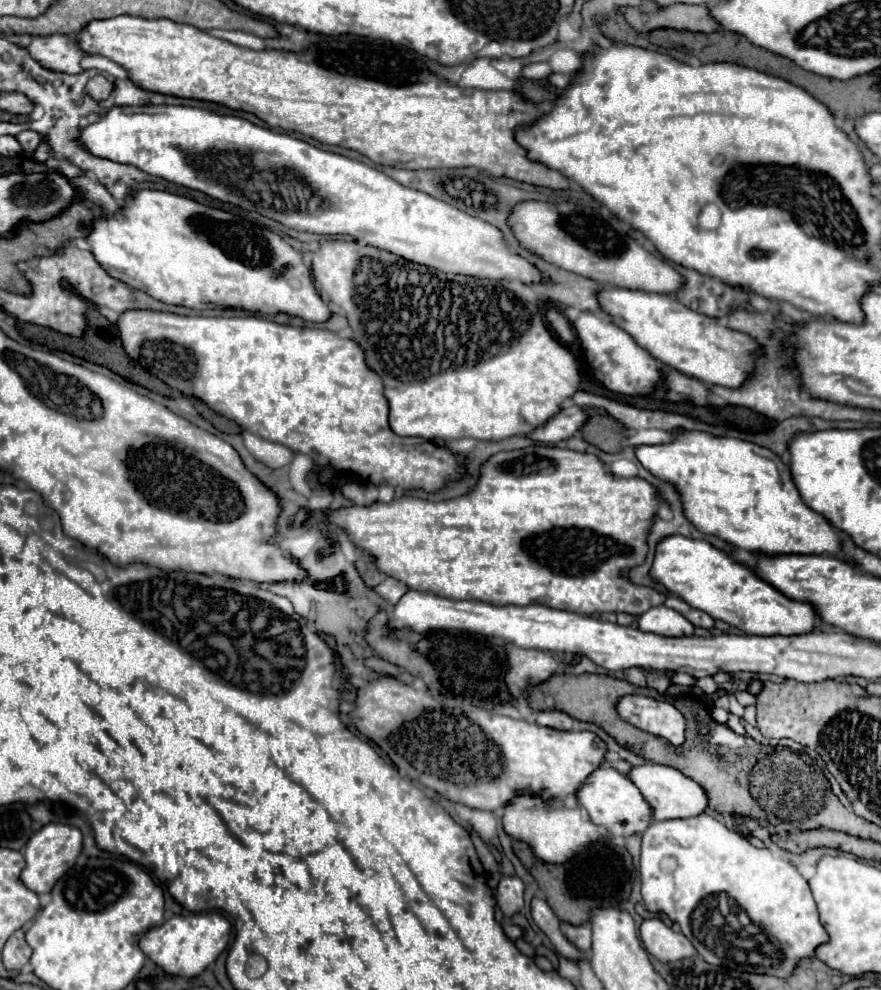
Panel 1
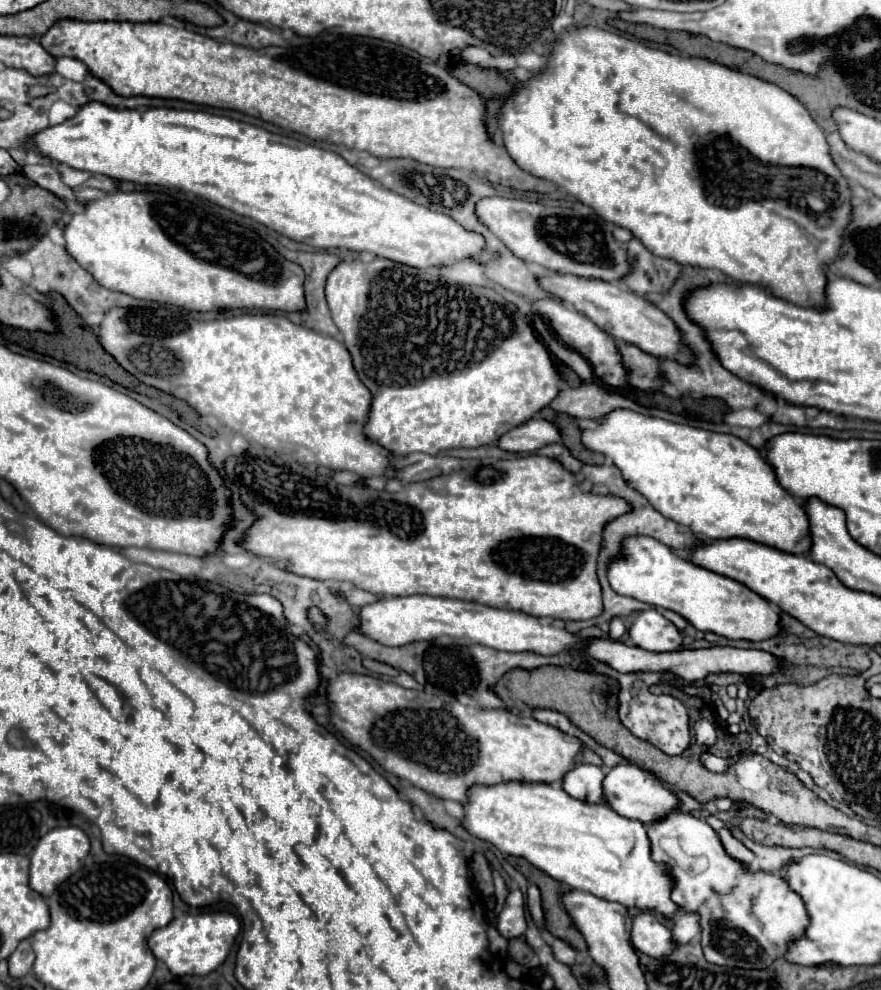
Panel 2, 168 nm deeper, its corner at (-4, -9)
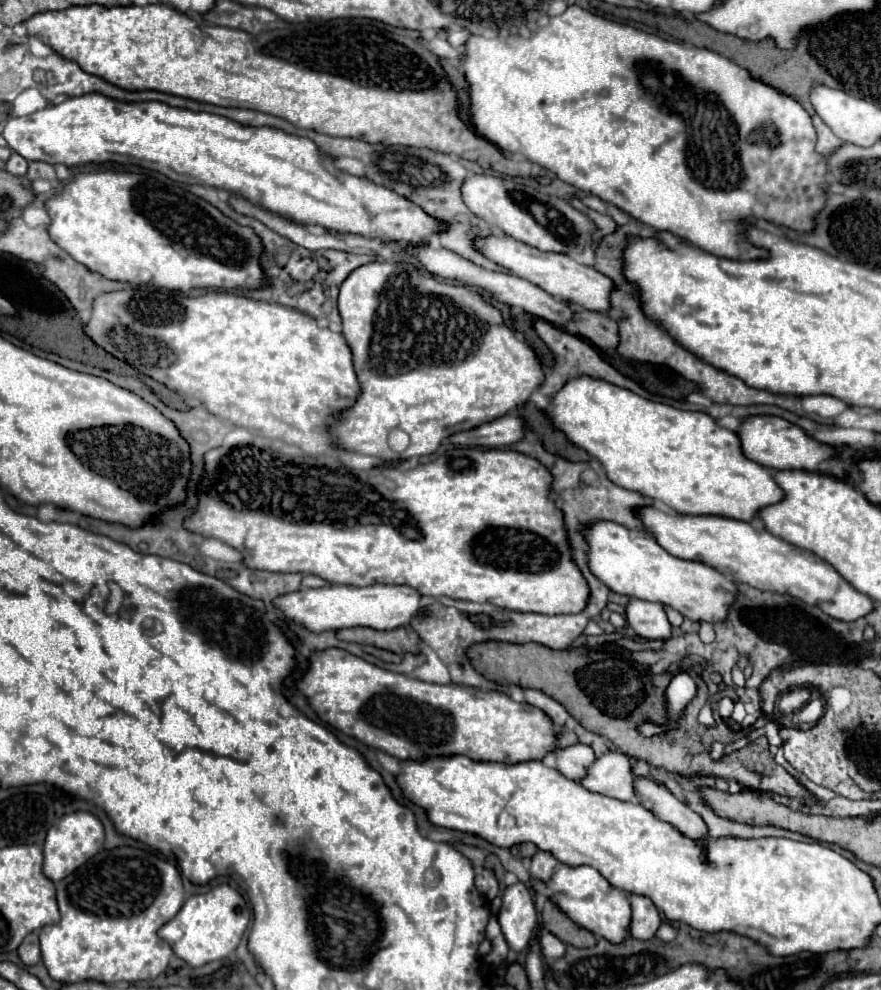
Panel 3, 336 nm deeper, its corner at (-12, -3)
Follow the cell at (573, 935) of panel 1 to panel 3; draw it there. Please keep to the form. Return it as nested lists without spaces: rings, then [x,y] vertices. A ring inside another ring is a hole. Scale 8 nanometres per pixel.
[[[542,932],[542,954],[548,958],[548,960],[556,960],[556,958],[562,958],[564,956],[564,950],[566,950],[566,944],[560,942],[560,938],[556,938],[554,934],[550,932]]]

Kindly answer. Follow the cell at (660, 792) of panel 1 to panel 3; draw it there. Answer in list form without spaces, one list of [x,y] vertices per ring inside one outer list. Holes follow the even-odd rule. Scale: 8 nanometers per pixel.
[[[608,752],[606,756],[598,758],[584,780],[580,784],[592,792],[622,800],[622,802],[636,802],[634,794],[634,770],[632,762],[622,752]]]

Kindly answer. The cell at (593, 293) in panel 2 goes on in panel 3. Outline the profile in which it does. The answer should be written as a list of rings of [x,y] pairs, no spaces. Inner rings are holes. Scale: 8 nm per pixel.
[[[496,234],[478,240],[478,250],[482,250],[492,262],[508,268],[512,274],[528,282],[534,282],[554,298],[560,298],[564,302],[576,302],[576,306],[584,306],[584,310],[600,310],[604,314],[608,312],[608,306],[612,306],[610,294],[614,290],[614,282],[608,276],[594,270],[592,266],[584,266],[566,254],[542,252],[510,236],[496,236]]]

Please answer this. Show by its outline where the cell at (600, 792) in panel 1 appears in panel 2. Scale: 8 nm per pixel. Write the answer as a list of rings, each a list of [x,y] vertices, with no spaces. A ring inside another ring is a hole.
[[[578,762],[570,772],[566,772],[562,780],[562,788],[580,800],[588,800],[592,804],[604,804],[604,796],[600,796],[600,780],[604,778],[604,770],[594,764]]]

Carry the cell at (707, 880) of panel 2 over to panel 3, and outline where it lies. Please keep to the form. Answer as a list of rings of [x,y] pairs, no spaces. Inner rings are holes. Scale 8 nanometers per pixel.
[[[636,778],[634,788],[636,788],[638,802],[646,810],[650,810],[656,818],[670,822],[686,838],[692,838],[698,844],[706,844],[708,826],[688,804],[680,802],[666,788],[658,786],[656,782],[646,780],[646,778]]]

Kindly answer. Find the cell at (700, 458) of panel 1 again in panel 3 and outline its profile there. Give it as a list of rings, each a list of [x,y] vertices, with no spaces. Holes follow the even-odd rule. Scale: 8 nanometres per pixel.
[[[582,376],[570,380],[552,398],[548,414],[554,426],[566,432],[570,442],[602,462],[608,478],[614,484],[660,500],[672,506],[678,514],[724,514],[724,518],[744,518],[744,522],[754,522],[760,506],[772,506],[772,502],[780,502],[780,498],[784,498],[784,490],[772,482],[772,472],[744,458],[738,434],[722,428],[704,412],[676,410],[666,404],[650,402],[604,380]]]

